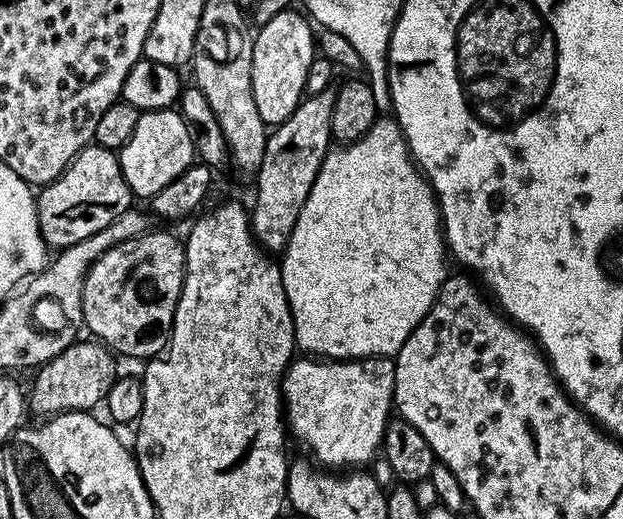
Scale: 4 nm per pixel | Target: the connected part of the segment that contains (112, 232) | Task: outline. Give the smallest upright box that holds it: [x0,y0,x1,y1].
[27,209,151,320]

